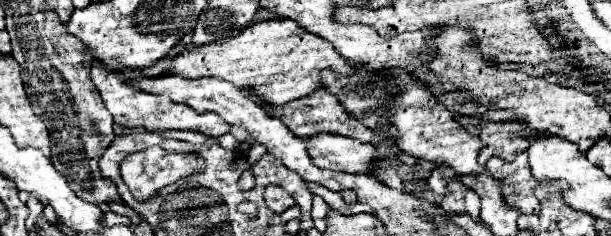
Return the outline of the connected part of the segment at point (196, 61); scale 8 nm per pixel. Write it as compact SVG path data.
M285 18L251 24L239 36L223 44L213 42L191 46L171 60L171 68L173 76L211 76L233 82L239 88L247 86L273 106L283 106L322 88L319 76L323 69L331 69L342 76L352 76L356 70L354 64L340 56L330 42L307 32L295 20Z

